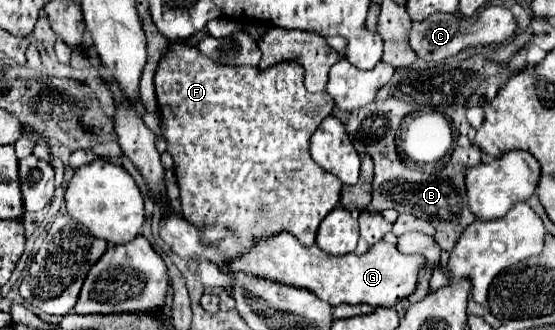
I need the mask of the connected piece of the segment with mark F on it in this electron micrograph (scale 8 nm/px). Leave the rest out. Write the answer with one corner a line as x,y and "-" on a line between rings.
172,43
172,49
168,49
166,59
160,61
158,65
158,73
154,79
156,85
156,97
158,97
158,105
160,105
160,117
162,117
162,133
168,141
168,153
174,159
174,173
178,179
178,187
180,187
180,209
182,209
182,217
192,223
194,227
202,229
202,241
208,247
218,249
224,259
228,261
230,257
234,259
236,253
250,249
258,243
258,239
262,237
270,237
270,235
278,235
280,231
292,233
304,247
312,247
316,243
316,231
318,225
322,223
322,219
340,203
340,189
342,189
342,181
338,177
334,177
332,173
324,171
312,157
310,157
310,137
312,133
318,129
318,125
322,123
324,117
328,117
334,109
334,99
324,91
324,93
308,93
304,87
304,73
302,67
294,61
282,61
282,65
272,65
270,69
258,69
258,67
224,67
218,65
216,61
210,61
208,57
202,57
198,53
196,45
190,43

